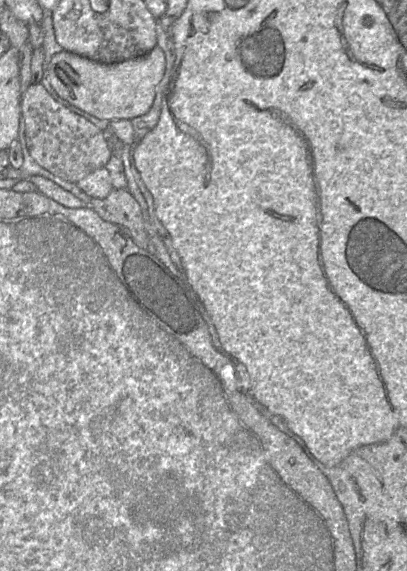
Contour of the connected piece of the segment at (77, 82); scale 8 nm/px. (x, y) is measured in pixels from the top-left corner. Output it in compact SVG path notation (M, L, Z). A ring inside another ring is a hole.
M157 45L141 57L116 64L103 64L68 51L61 51L52 57L47 78L60 97L87 113L109 121L131 120L151 109L165 69L165 55Z

